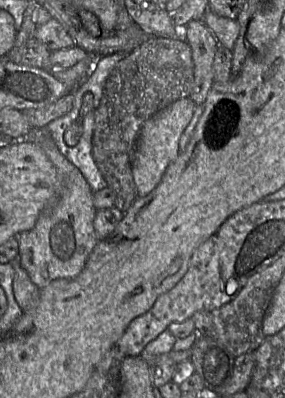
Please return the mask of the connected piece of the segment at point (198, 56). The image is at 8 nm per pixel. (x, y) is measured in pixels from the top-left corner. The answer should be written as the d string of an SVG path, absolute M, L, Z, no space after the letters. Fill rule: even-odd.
M192 20L182 30L181 36L190 46L194 64L194 83L190 98L203 105L213 80L213 63L217 39L203 20Z

